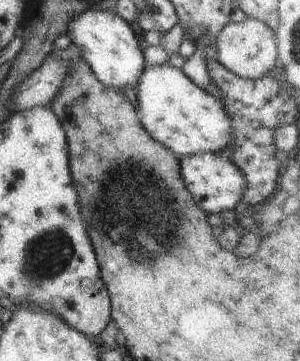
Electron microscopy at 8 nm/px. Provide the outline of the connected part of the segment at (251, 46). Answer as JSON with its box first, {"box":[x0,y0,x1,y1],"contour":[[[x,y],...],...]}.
{"box":[216,17,278,80],"contour":[[[246,17],[241,22],[231,21],[216,38],[216,60],[238,77],[255,80],[275,68],[278,58],[275,30],[264,22]]]}

